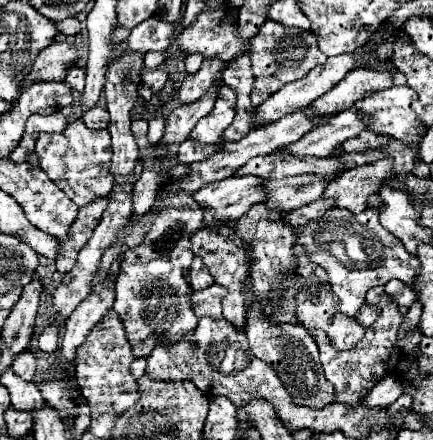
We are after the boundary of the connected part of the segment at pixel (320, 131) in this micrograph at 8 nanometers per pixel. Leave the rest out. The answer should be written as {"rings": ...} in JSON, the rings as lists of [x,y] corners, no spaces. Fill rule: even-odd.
{"rings":[[[349,108],[333,116],[329,124],[317,126],[311,132],[307,132],[307,136],[287,146],[285,152],[295,154],[295,156],[323,156],[325,158],[331,154],[331,148],[339,146],[343,140],[357,136],[365,128],[367,128],[367,120],[363,120],[359,112],[355,112],[355,108]]]}

